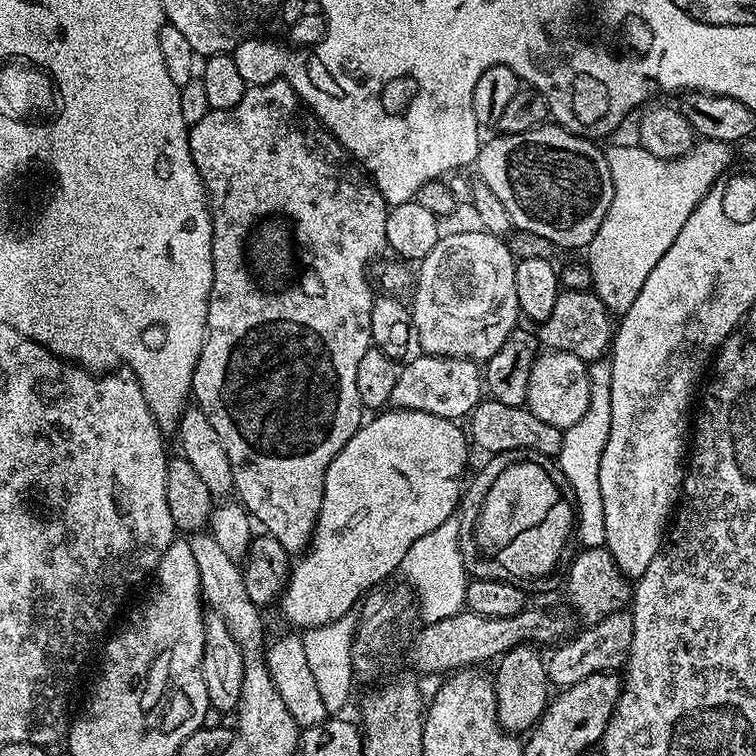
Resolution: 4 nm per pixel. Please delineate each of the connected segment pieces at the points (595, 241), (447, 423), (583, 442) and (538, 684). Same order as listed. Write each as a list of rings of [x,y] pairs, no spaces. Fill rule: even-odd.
[[[701,139],[683,156],[663,160],[632,144],[616,144],[607,149],[614,198],[602,226],[598,226],[586,249],[595,294],[613,314],[630,310],[634,298],[638,298],[638,290],[646,286],[650,270],[674,246],[674,238],[686,226],[686,218],[694,214],[698,202],[729,171],[734,152],[733,145],[726,142]]]
[[[402,408],[399,410],[384,410],[376,416],[372,421],[361,423],[360,428],[352,437],[350,442],[346,442],[346,446],[342,446],[342,450],[334,458],[334,462],[330,462],[330,466],[326,470],[326,482],[324,483],[324,493],[322,494],[322,510],[320,517],[316,523],[316,529],[312,535],[312,543],[308,545],[306,554],[299,557],[300,560],[291,565],[288,574],[288,587],[284,589],[279,597],[280,612],[299,630],[307,630],[317,628],[323,624],[329,624],[335,620],[341,620],[343,616],[349,615],[353,611],[352,607],[359,602],[360,596],[364,596],[371,590],[375,584],[380,584],[392,571],[399,569],[403,565],[406,554],[410,550],[410,546],[414,546],[414,542],[418,542],[418,538],[428,536],[430,530],[438,530],[438,526],[442,526],[442,522],[453,519],[454,513],[457,511],[458,505],[462,500],[462,484],[460,488],[460,479],[464,476],[464,467],[468,464],[468,448],[470,449],[470,440],[460,429],[461,425],[455,420],[447,420],[446,418],[438,418],[434,414],[426,414],[418,411],[417,408]]]
[[[611,363],[588,364],[590,378],[590,406],[582,416],[582,422],[563,429],[562,450],[558,463],[566,482],[572,487],[576,509],[574,536],[580,548],[602,548],[606,538],[606,518],[602,514],[602,486],[598,486],[599,467],[602,466],[602,450],[606,450],[606,438],[610,438],[610,374]]]
[[[531,643],[519,644],[517,648],[512,648],[499,657],[496,666],[494,683],[496,686],[498,722],[506,732],[513,734],[527,733],[535,728],[540,721],[540,717],[548,709],[550,681],[545,657],[543,655],[540,657],[539,650]]]

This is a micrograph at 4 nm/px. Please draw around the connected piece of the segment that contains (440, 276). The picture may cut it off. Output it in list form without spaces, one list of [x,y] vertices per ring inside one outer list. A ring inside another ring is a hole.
[[[489,232],[441,236],[434,250],[430,250],[430,254],[419,261],[416,294],[410,299],[412,327],[418,348],[420,344],[419,351],[429,356],[466,358],[477,362],[486,362],[498,354],[498,346],[510,338],[521,319],[518,290],[514,290],[516,261],[509,245],[501,237],[492,236]]]

